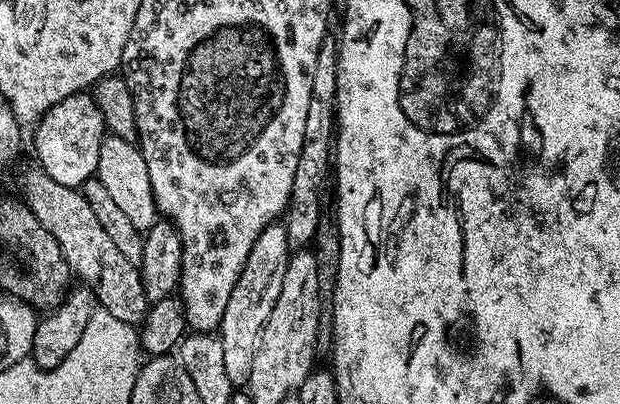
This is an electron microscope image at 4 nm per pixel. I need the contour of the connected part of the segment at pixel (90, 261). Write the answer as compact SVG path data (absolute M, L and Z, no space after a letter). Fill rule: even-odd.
M32 167L23 173L23 197L22 200L39 220L41 227L45 227L45 231L57 239L65 263L72 274L78 280L80 277L83 280L80 282L91 290L98 308L109 311L109 315L121 319L121 323L141 326L146 319L149 302L141 283L139 266L129 263L129 259L117 251L117 246L101 228L101 222L93 215L82 192L65 187L57 183L57 179L49 179L43 169Z

